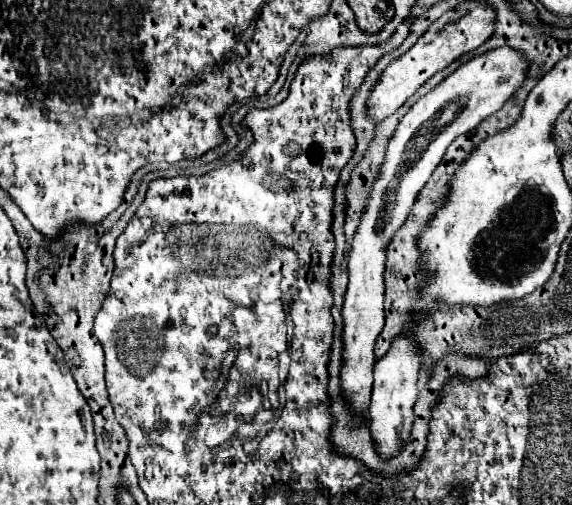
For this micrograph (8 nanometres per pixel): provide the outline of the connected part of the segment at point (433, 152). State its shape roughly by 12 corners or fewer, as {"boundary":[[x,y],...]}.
{"boundary":[[510,47],[420,97],[348,251],[342,393],[370,403],[390,241],[458,135],[522,85]]}

